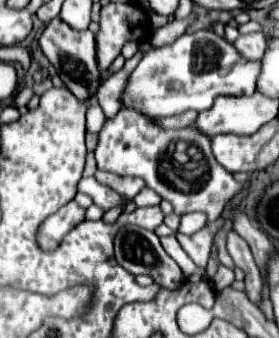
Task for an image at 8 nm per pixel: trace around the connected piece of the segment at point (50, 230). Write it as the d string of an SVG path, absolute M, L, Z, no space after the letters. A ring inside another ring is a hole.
M69 201L65 207L61 207L57 213L53 213L51 217L47 217L39 231L37 231L37 243L39 247L45 251L51 251L51 249L57 249L59 247L59 241L65 237L65 233L81 223L85 219L85 209L81 209L75 201Z

